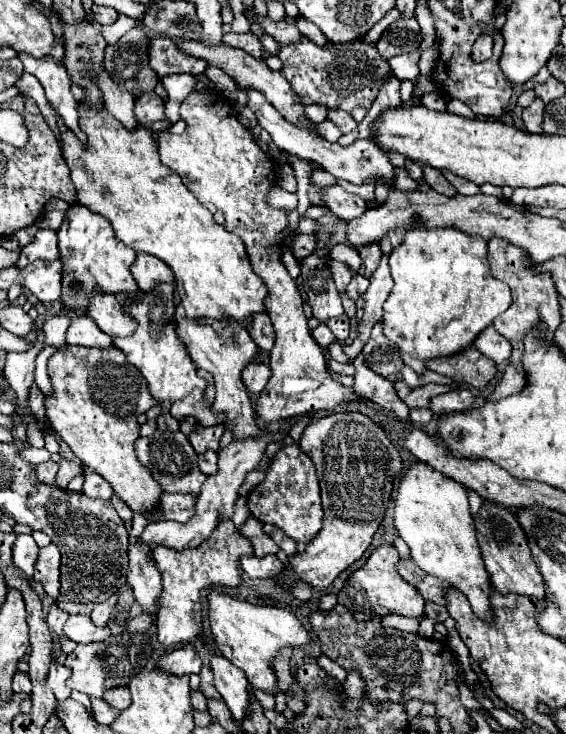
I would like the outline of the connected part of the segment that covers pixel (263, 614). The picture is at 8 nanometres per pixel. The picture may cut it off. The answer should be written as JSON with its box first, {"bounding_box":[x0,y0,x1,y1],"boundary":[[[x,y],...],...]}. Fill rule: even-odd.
{"bounding_box":[208,592,312,694],"boundary":[[[212,592],[208,600],[210,600],[210,628],[216,638],[218,650],[234,666],[238,666],[248,676],[248,680],[252,680],[252,688],[264,690],[268,694],[280,694],[282,690],[276,678],[274,660],[286,646],[296,650],[312,642],[304,626],[296,620],[294,614],[282,608],[258,606],[218,592]]]}

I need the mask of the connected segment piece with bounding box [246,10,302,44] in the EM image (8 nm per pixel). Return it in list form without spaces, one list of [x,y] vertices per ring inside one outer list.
[[[246,10],[246,16],[254,16],[254,18],[264,26],[266,34],[270,34],[270,36],[272,36],[274,40],[278,40],[280,44],[296,44],[296,42],[300,42],[300,38],[302,38],[302,34],[298,32],[298,28],[292,26],[292,24],[288,24],[288,22],[284,22],[284,20],[280,20],[280,22],[270,22],[268,18],[258,18],[258,16],[254,14],[254,10]]]

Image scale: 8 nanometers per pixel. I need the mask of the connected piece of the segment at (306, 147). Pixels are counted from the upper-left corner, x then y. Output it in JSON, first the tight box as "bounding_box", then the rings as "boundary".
{"bounding_box":[242,88,396,190],"boundary":[[[242,88],[248,96],[248,108],[256,114],[258,124],[272,136],[274,144],[288,152],[288,154],[296,154],[298,158],[304,160],[314,160],[318,162],[326,172],[330,172],[336,178],[348,180],[352,184],[364,184],[364,182],[372,182],[372,184],[384,184],[388,190],[394,190],[394,178],[396,178],[396,170],[392,166],[392,162],[388,160],[388,156],[384,156],[384,152],[380,152],[380,148],[376,148],[376,144],[372,144],[372,140],[356,140],[354,144],[342,148],[340,144],[332,144],[316,134],[310,132],[302,132],[300,128],[296,128],[294,124],[290,124],[288,120],[284,120],[280,116],[280,112],[268,104],[268,100],[262,96],[262,92],[258,92],[256,88]]]}

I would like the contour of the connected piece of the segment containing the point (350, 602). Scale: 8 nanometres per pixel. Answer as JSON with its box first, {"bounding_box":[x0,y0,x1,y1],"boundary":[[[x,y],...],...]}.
{"bounding_box":[338,546,426,622],"boundary":[[[380,546],[372,552],[368,562],[344,582],[342,590],[338,592],[338,602],[352,612],[354,620],[366,622],[366,620],[372,620],[374,616],[382,618],[386,614],[402,614],[402,616],[410,616],[418,620],[426,618],[424,598],[414,586],[410,586],[408,582],[400,578],[396,570],[398,562],[400,562],[400,556],[394,546]]]}

